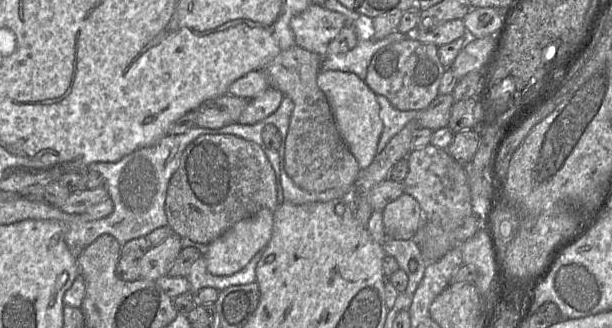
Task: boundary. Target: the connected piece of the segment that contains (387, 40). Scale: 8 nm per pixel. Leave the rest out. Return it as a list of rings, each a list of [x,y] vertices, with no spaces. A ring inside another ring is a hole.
[[[398,31],[389,34],[382,39],[361,39],[357,45],[342,54],[327,55],[322,59],[321,71],[339,70],[355,73],[360,79],[365,80],[368,66],[380,49],[385,46],[401,41],[408,36]]]

